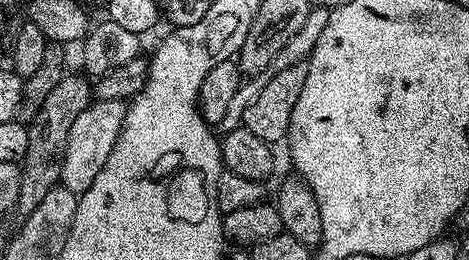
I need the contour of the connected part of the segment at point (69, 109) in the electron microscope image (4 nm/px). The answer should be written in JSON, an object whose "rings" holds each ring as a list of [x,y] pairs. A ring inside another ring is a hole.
{"rings":[[[64,73],[61,84],[49,92],[48,99],[41,104],[32,122],[28,123],[29,148],[22,163],[21,192],[19,193],[20,211],[32,210],[41,204],[42,198],[60,183],[61,164],[65,160],[65,144],[69,140],[69,128],[73,128],[73,120],[85,112],[85,108],[93,101],[93,86],[82,73]]]}

